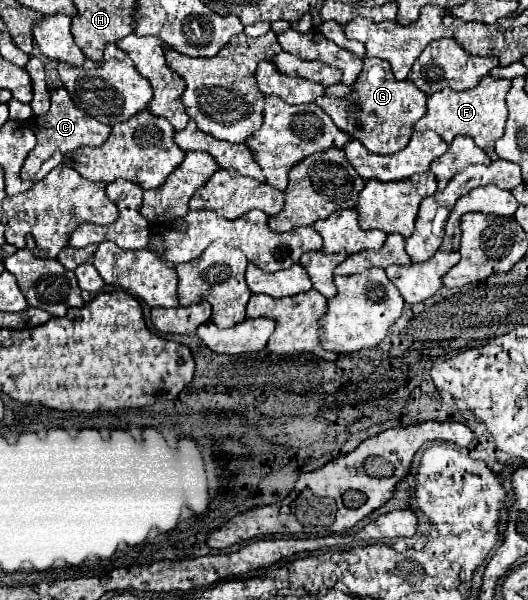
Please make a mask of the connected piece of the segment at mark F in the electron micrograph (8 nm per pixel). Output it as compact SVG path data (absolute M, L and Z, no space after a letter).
M490 75L484 77L474 89L468 91L452 91L442 89L440 93L434 93L428 97L428 113L414 125L414 131L434 131L438 133L446 143L450 143L456 135L470 135L478 147L488 147L504 133L504 123L508 117L506 109L506 93L510 89L508 79L494 79Z

